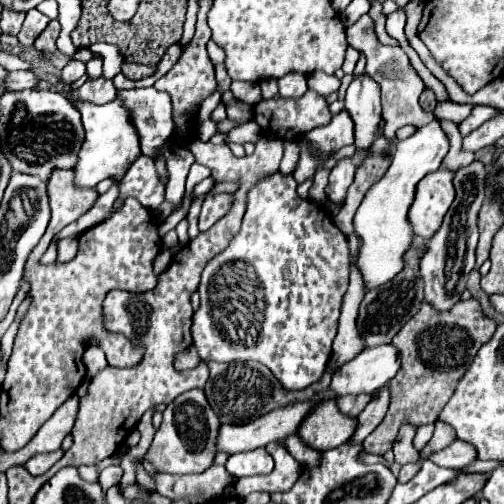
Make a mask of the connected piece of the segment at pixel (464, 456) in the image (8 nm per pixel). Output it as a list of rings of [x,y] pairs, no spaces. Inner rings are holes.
[[[454,440],[450,446],[446,446],[440,452],[434,452],[432,456],[428,456],[428,460],[442,466],[442,468],[462,468],[462,466],[476,460],[476,450],[468,442]]]

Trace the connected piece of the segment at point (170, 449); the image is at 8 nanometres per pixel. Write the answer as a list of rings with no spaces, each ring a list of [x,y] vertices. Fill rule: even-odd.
[[[202,390],[184,392],[164,410],[162,426],[156,430],[154,442],[146,458],[160,470],[168,474],[202,474],[214,464],[216,456],[216,436],[220,430],[220,420],[212,412]]]

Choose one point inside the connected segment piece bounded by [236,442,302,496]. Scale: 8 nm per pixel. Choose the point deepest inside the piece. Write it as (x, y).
(286, 472)

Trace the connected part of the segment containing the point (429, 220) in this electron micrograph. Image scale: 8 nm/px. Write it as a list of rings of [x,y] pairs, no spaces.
[[[438,168],[420,180],[414,204],[408,214],[418,236],[428,240],[438,232],[448,208],[452,206],[452,200],[456,198],[452,178],[454,172],[448,168]]]

